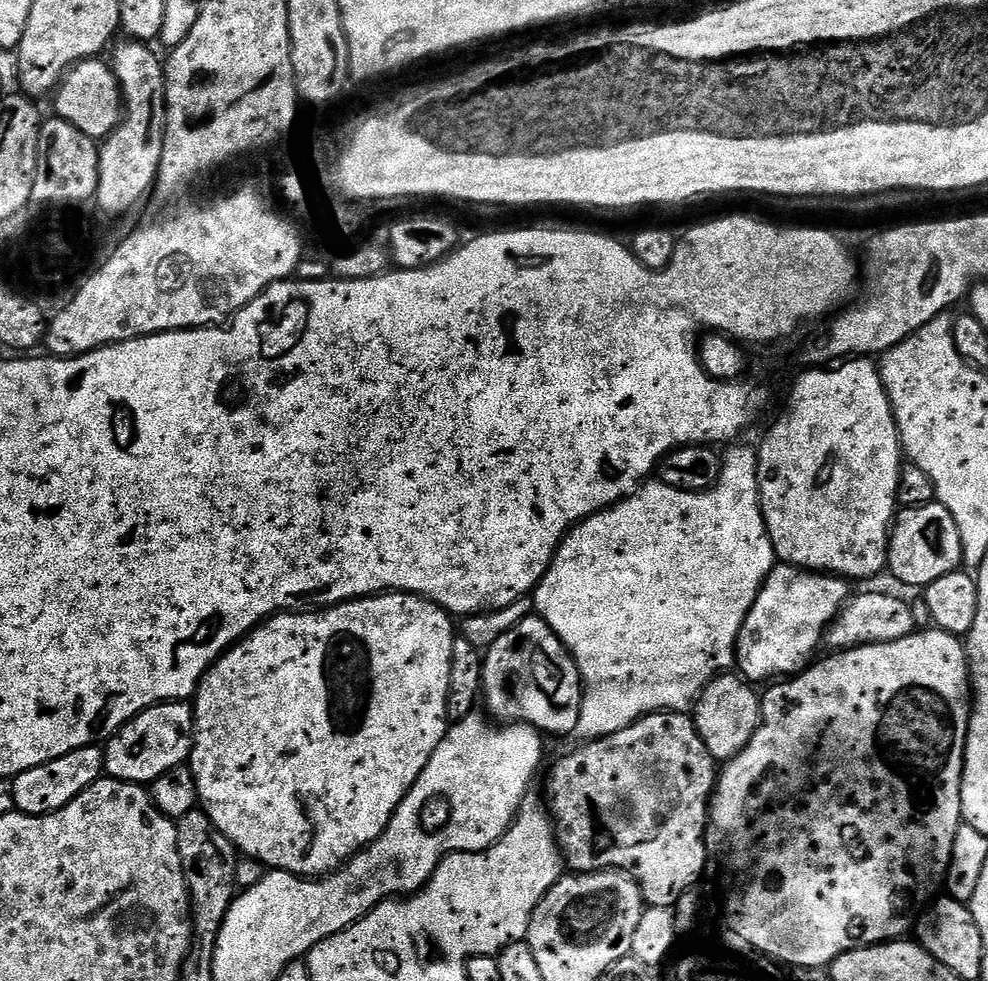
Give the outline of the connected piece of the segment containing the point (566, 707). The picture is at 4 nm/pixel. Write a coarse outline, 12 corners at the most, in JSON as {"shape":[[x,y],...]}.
{"shape":[[541,616],[484,653],[482,704],[500,724],[575,733],[584,697]]}

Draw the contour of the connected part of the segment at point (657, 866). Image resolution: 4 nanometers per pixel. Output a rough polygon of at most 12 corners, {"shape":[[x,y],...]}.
{"shape":[[682,712],[553,762],[567,867],[675,909],[710,864],[718,764]]}

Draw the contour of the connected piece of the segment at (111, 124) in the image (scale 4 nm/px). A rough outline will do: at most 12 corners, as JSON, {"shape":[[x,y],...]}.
{"shape":[[103,59],[72,65],[54,93],[55,115],[97,142],[124,110]]}

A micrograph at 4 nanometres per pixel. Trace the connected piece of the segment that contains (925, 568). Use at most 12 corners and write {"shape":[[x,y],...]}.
{"shape":[[900,508],[887,571],[923,590],[961,567],[954,514]]}

